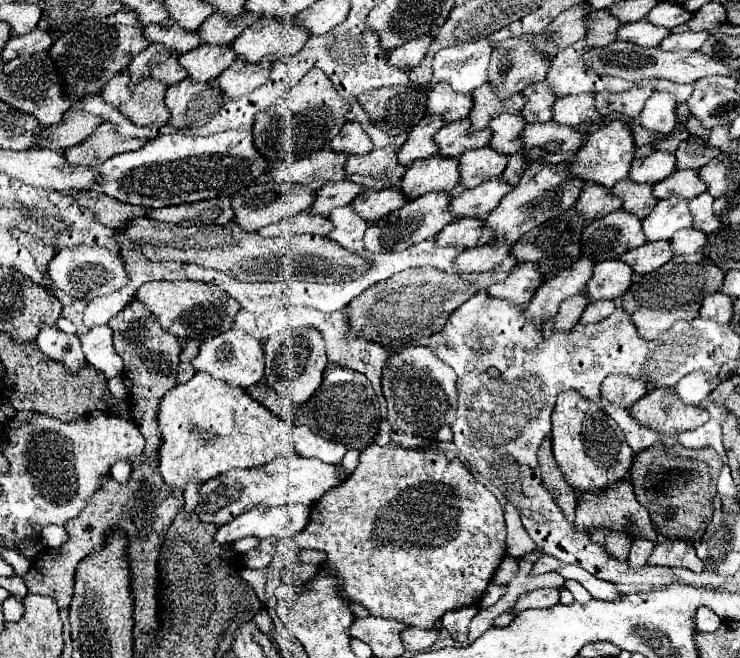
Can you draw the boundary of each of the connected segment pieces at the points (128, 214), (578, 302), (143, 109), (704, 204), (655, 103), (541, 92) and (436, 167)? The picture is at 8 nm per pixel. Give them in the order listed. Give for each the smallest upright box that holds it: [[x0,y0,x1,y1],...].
[[72,191,148,229],[542,293,588,333],[102,71,170,125],[690,191,722,233],[638,91,676,135],[522,81,556,123],[400,155,458,199]]

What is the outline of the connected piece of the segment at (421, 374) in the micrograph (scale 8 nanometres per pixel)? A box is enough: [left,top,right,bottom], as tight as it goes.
[382,347,456,449]

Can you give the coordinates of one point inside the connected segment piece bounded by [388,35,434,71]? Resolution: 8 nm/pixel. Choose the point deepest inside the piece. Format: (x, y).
(410, 54)

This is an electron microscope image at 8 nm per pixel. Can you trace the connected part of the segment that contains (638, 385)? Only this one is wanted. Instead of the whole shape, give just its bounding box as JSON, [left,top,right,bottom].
[602,375,646,407]

